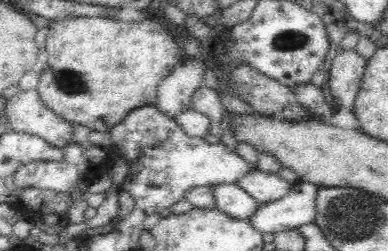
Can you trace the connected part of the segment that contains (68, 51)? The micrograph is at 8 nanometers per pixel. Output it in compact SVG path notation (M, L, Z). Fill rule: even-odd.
M76 16L54 23L46 39L48 58L39 75L40 100L57 116L96 131L110 130L133 109L156 101L157 85L178 63L178 43L165 25L150 19L141 22L113 18Z

